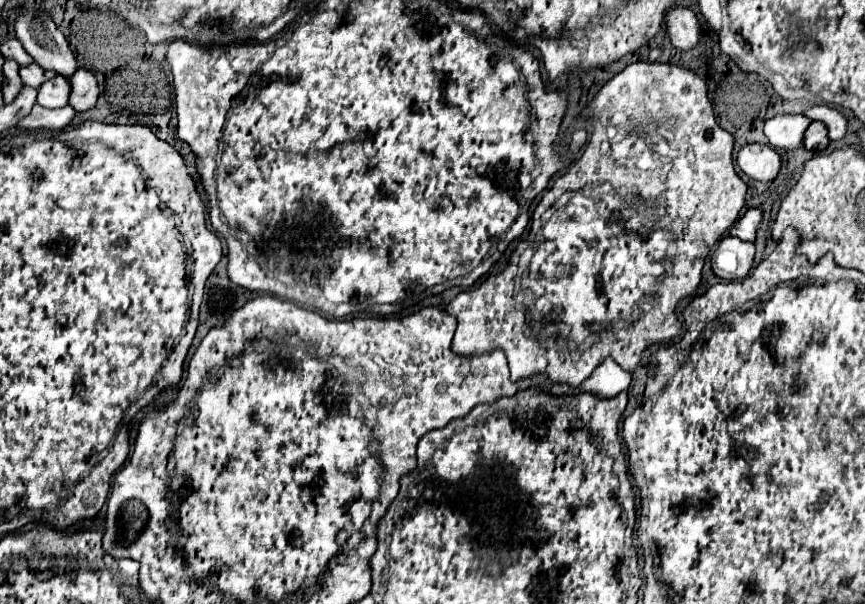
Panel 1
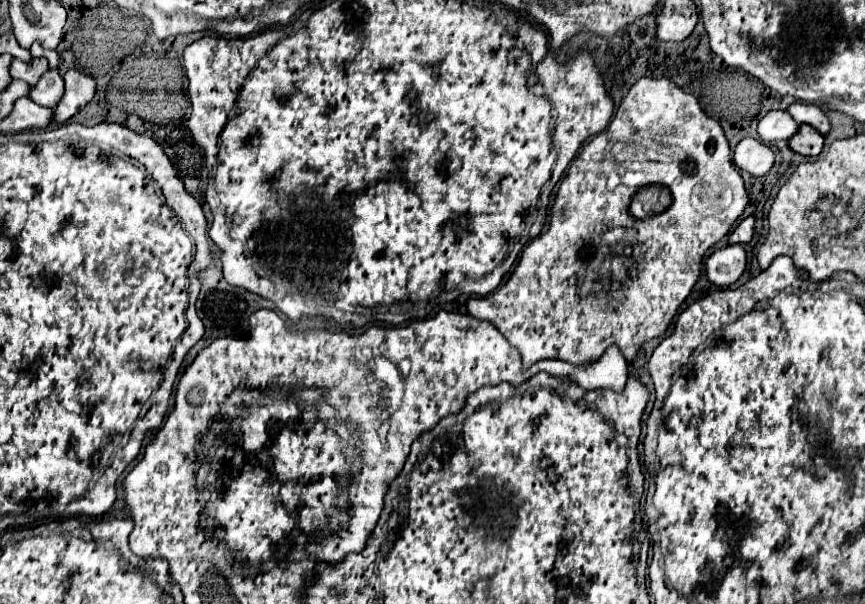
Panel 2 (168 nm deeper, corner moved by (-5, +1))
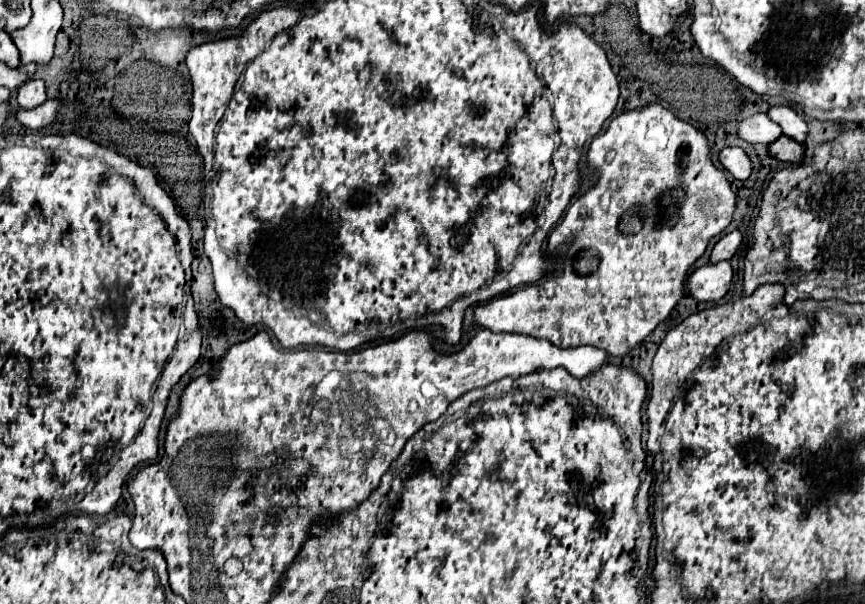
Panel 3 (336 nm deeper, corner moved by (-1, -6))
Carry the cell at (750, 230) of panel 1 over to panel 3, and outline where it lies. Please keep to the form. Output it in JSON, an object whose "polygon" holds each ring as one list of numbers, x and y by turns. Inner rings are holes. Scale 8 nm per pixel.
{"polygon":[[733,230,731,234,723,236,723,238,715,244,715,248,713,248,713,252,711,252,711,262,731,260,731,258,733,258,733,254,739,250,741,240,743,240,743,236,741,236,741,232,739,232,739,230]]}

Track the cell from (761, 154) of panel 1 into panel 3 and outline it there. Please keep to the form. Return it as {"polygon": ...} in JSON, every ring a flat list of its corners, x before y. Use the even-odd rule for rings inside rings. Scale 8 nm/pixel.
{"polygon":[[723,148,719,160,737,180,747,180,753,172,751,158,747,156,747,152,743,148]]}

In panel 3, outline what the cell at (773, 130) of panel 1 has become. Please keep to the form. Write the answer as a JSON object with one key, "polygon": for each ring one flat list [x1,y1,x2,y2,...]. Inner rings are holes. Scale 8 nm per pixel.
{"polygon":[[755,114,751,118,741,120,737,130,739,136,749,144,771,144,783,134,779,124,775,124,767,114]]}

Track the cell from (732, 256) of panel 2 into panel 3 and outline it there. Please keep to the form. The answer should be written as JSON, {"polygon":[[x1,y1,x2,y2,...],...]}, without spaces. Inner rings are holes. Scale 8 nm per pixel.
{"polygon":[[729,262,705,264,697,268,689,278,689,294,699,302,717,302,721,300,733,280,733,268]]}

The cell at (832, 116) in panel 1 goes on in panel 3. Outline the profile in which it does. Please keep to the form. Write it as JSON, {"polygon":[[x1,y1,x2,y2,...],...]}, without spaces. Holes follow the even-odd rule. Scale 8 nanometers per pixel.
{"polygon":[[775,106,767,112,767,116,783,128,785,136,791,136,797,142,805,142,809,126,791,106]]}

